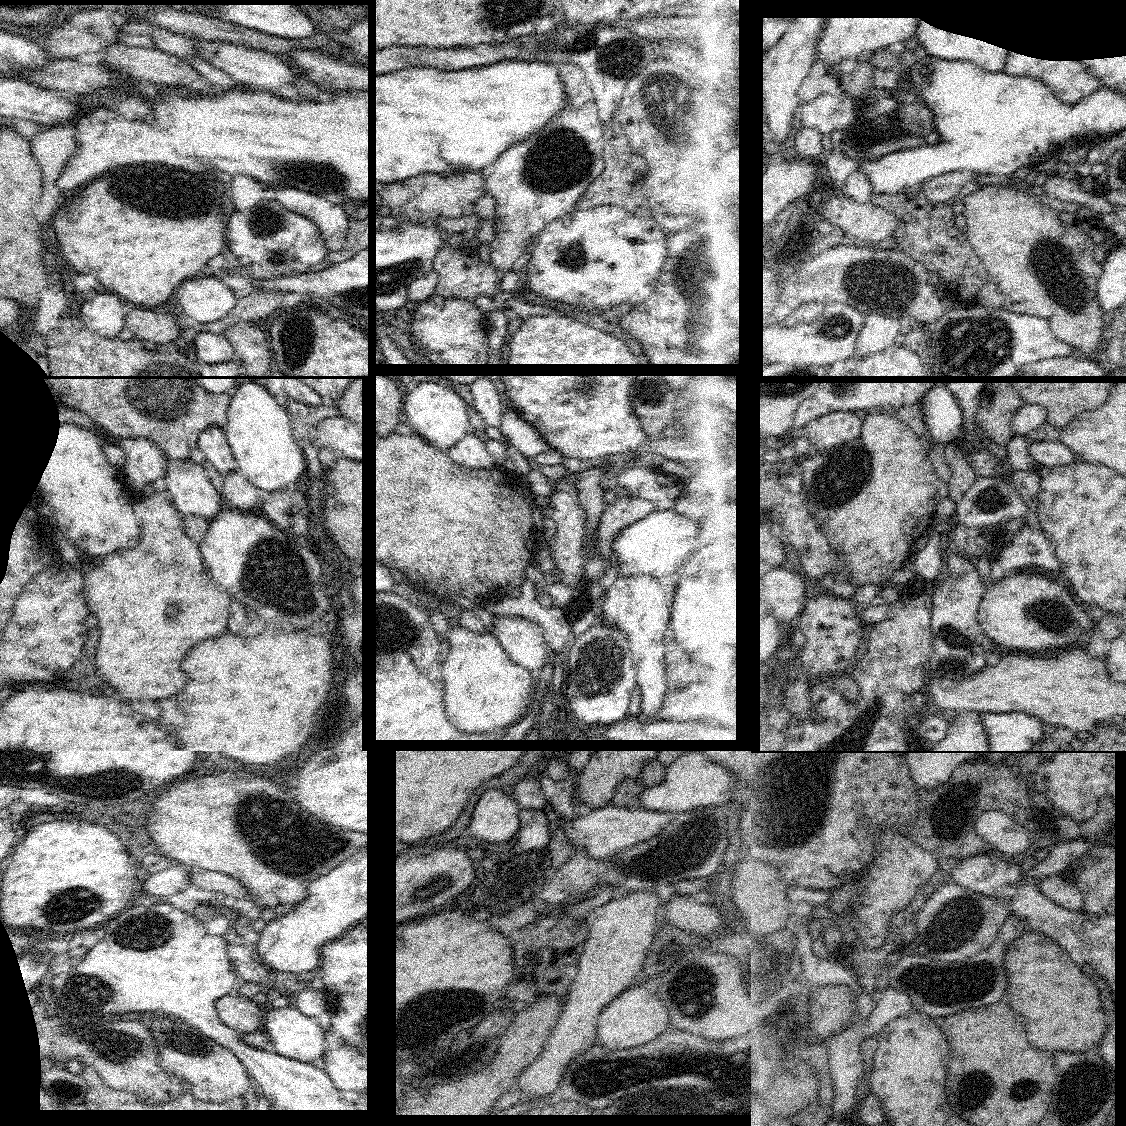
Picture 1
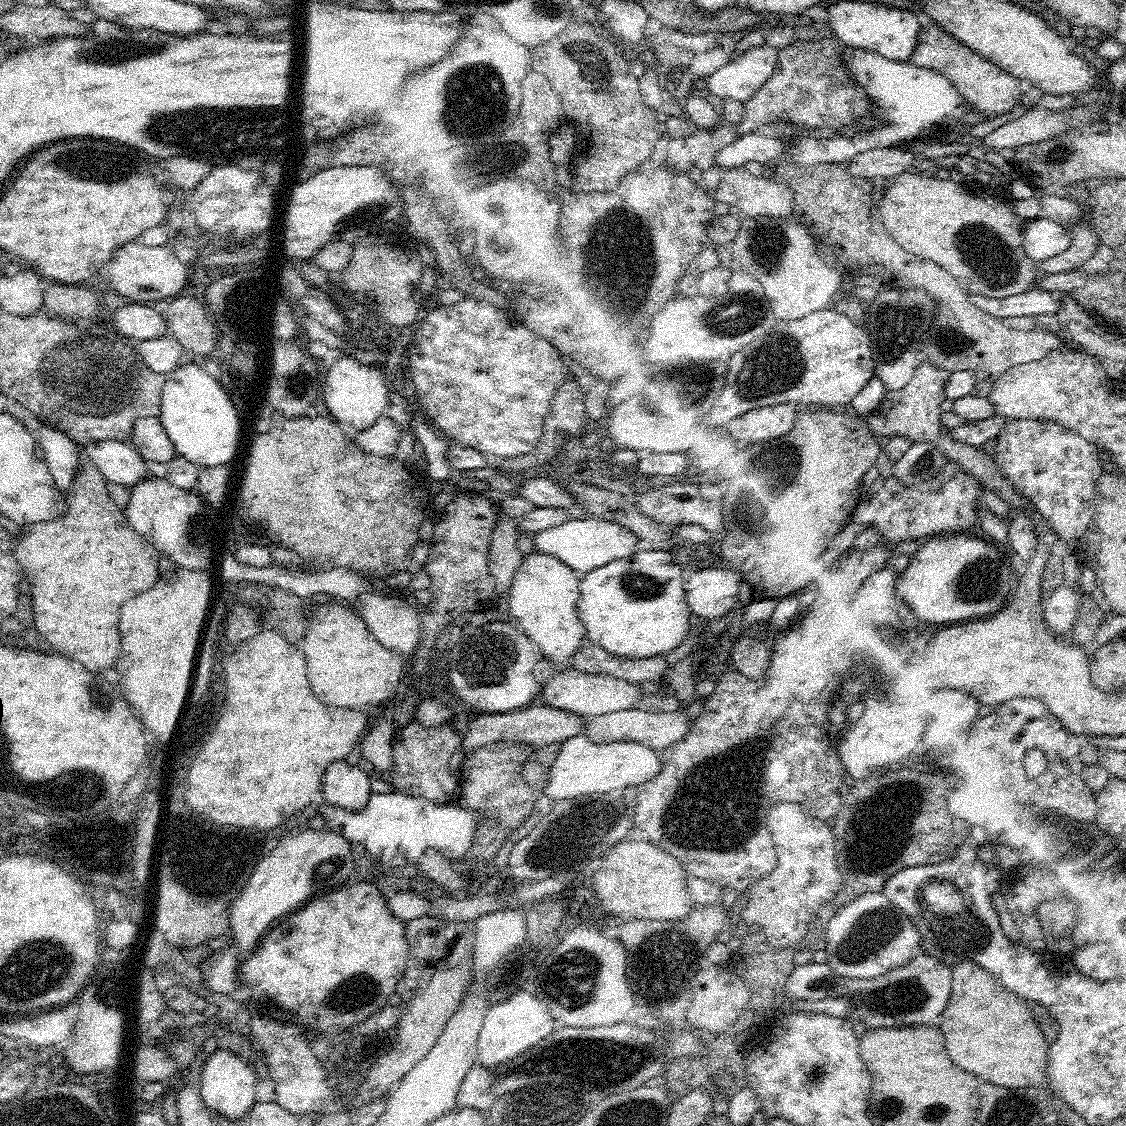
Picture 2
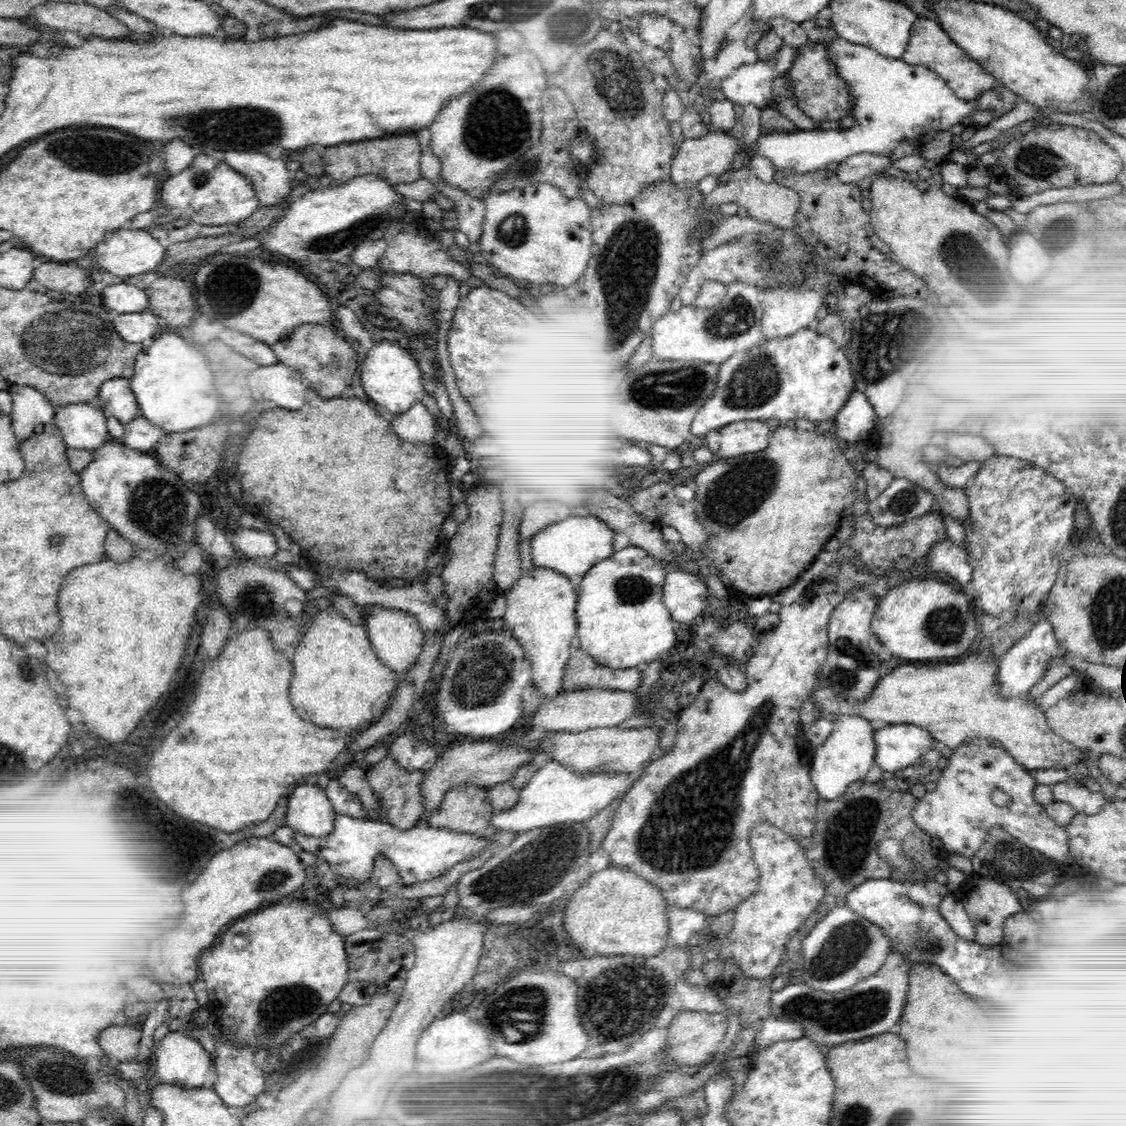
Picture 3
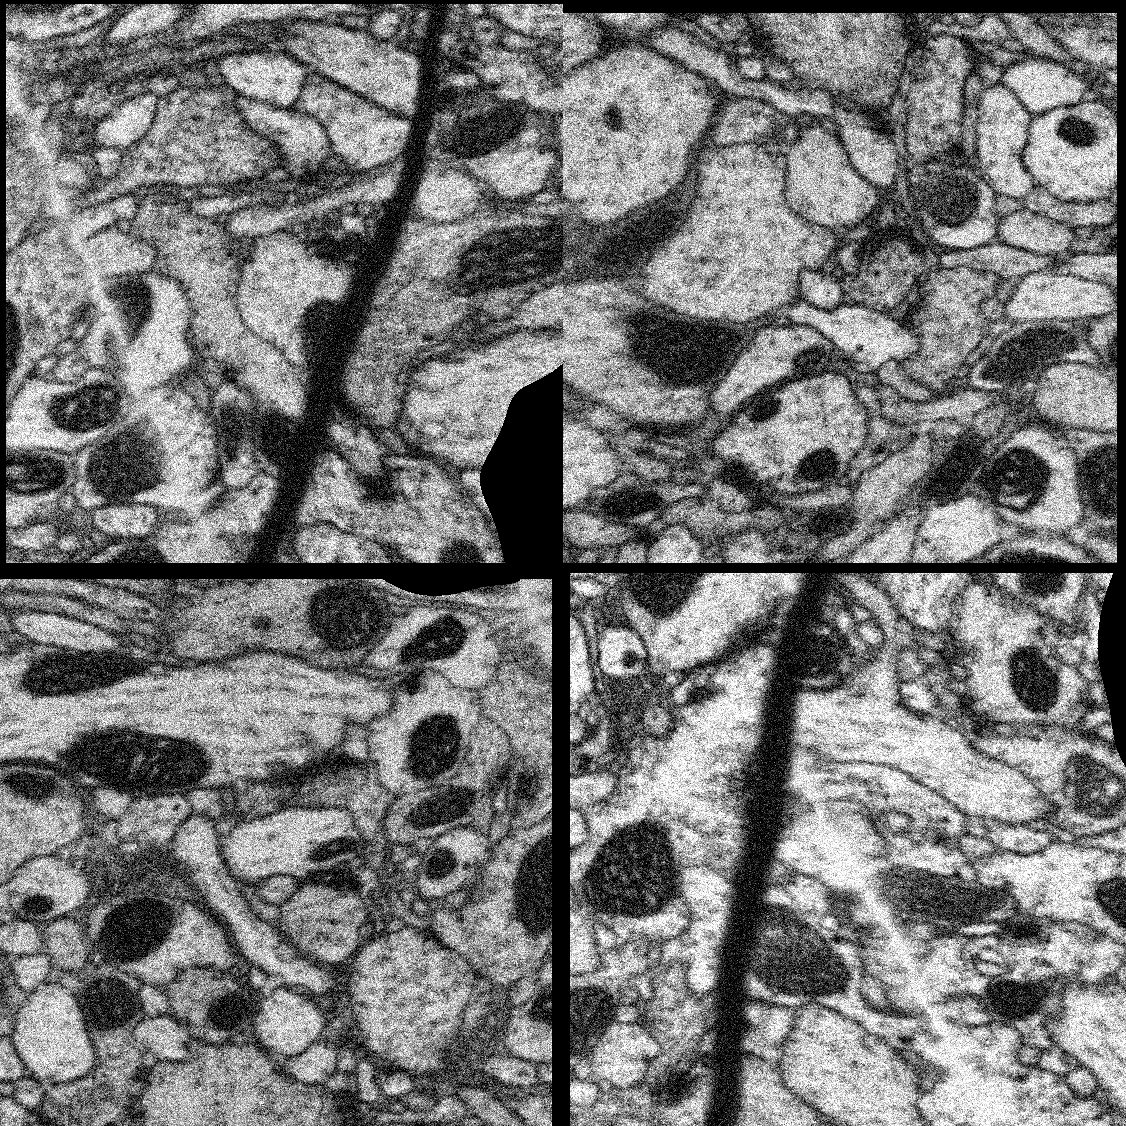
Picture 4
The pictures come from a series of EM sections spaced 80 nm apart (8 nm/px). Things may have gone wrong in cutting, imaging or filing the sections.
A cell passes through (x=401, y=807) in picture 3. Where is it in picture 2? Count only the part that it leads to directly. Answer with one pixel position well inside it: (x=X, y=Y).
(x=421, y=761)

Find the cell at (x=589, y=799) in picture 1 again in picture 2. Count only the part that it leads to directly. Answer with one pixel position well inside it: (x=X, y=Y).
(x=539, y=726)

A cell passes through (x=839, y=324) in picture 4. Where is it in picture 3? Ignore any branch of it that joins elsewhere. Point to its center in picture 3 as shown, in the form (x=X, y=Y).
(x=353, y=848)

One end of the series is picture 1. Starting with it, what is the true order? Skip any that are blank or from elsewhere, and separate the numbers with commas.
1, 3, 2, 4

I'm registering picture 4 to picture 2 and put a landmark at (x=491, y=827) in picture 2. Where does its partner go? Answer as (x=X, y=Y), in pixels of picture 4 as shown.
(x=946, y=343)

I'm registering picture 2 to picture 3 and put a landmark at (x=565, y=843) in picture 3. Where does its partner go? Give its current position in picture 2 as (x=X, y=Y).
(x=593, y=816)

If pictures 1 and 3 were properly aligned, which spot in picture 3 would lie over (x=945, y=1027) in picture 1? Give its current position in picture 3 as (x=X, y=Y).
(x=828, y=1056)

